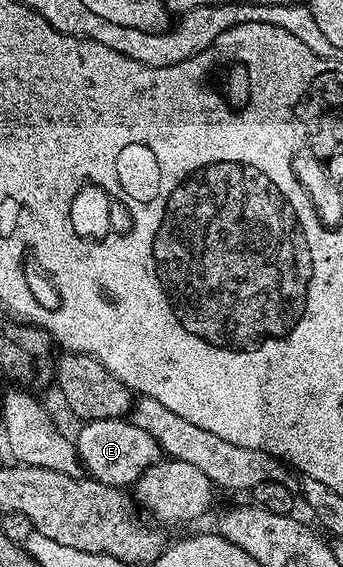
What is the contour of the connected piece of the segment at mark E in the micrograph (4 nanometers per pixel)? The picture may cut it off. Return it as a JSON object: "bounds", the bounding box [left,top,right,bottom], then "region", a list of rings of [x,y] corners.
{"bounds":[75,418,163,488],"region":[[[125,418],[94,420],[85,422],[82,427],[77,438],[75,437],[77,457],[81,459],[84,473],[94,478],[96,482],[122,488],[132,487],[138,476],[162,457],[163,451],[156,440],[131,420]]]}

